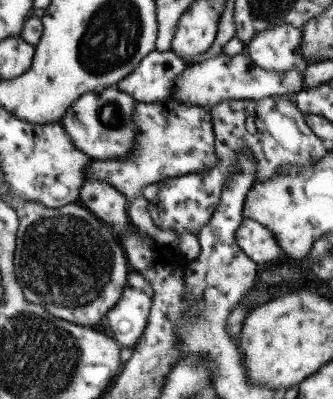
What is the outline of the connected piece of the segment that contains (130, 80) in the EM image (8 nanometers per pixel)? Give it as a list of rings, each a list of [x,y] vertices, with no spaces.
[[[171,49],[165,52],[154,50],[115,87],[132,95],[137,102],[173,101],[174,83],[188,66],[189,64],[186,64]]]

